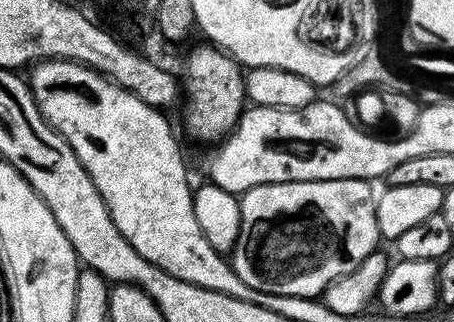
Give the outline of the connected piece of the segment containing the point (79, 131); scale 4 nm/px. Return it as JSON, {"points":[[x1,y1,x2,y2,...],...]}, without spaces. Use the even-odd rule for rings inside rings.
{"points":[[47,59,33,68,35,70,28,82,42,116,72,146,83,170,92,178,100,198,104,198,112,222,120,234,124,234,126,241,149,264,155,264,160,270,184,282,223,292,238,300,257,301,260,293,255,288,249,288,237,276,227,257,216,251,208,238,204,238,200,222,196,222,192,187,186,181,186,164,182,161,177,138,170,133,169,122,162,117,165,115,136,98,126,88,119,88,117,83,102,73,74,60]]}

